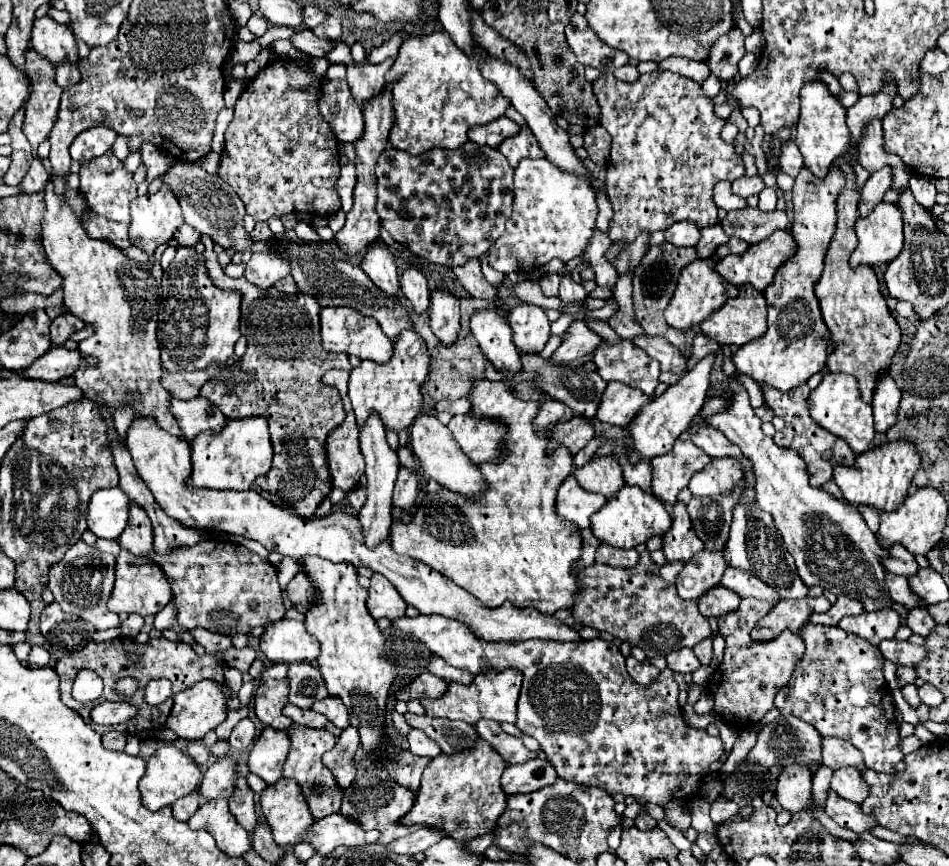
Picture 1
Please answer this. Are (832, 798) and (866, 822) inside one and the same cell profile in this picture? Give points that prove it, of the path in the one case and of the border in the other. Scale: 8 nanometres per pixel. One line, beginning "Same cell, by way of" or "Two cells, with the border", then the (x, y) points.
Same cell, by way of (841, 810), (851, 812)

